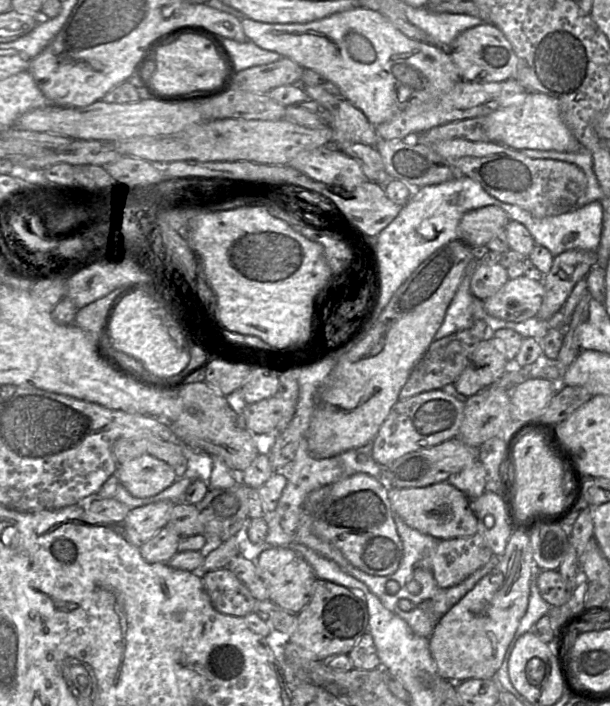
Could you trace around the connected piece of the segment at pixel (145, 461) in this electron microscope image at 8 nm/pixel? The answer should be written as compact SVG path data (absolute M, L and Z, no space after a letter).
M149 454L119 464L115 474L120 484L137 498L154 496L177 479L174 469L168 463Z

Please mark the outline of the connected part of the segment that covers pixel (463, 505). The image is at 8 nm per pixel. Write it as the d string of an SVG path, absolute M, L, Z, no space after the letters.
M443 481L423 488L389 488L391 509L409 527L438 539L471 537L478 532L478 520L471 508L471 500L463 492Z

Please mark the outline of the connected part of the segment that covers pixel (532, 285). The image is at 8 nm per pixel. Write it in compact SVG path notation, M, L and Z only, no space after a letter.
M522 275L509 279L495 294L483 301L486 312L498 319L523 322L537 316L544 295L542 281Z

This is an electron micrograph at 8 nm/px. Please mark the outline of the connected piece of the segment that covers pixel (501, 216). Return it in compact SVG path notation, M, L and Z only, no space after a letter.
M487 205L466 212L457 228L457 238L470 248L486 245L499 228L510 221L507 213L498 206Z

